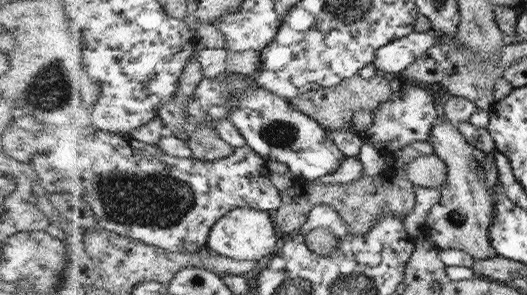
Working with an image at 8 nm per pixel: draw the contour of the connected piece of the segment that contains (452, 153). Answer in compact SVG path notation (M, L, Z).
M441 113L433 124L433 133L428 143L433 146L434 153L448 166L446 184L439 186L442 198L427 213L424 230L430 234L431 240L438 250L451 248L470 254L474 259L485 260L495 258L490 243L490 224L494 219L494 190L500 186L498 167L494 163L493 154L483 153L467 143L460 128L441 118Z

